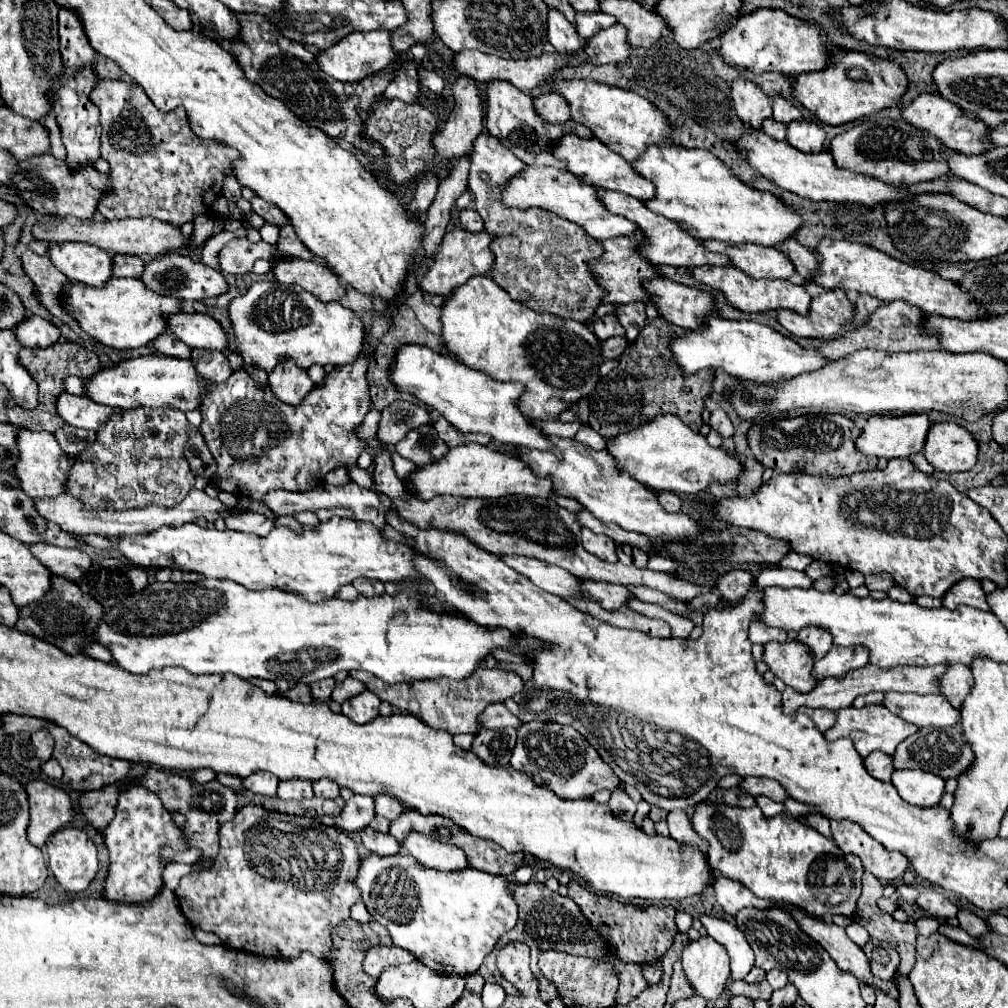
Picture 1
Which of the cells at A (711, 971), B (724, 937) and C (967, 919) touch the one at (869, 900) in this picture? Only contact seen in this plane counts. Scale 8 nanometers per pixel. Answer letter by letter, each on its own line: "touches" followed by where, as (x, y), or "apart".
A: apart
B: apart
C: apart

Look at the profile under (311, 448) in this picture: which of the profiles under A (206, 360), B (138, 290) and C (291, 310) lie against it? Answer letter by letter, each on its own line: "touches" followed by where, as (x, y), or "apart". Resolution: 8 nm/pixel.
A: touches (226, 380)
B: apart
C: touches (354, 358)

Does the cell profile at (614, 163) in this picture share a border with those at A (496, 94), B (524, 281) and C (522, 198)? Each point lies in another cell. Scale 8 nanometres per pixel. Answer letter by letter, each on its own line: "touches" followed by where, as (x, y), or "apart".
A: touches (555, 149)
B: apart
C: touches (581, 178)

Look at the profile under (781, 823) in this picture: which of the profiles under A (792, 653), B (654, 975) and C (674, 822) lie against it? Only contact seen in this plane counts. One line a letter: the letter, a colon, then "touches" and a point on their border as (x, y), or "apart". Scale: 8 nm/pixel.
A: apart
B: apart
C: touches (697, 833)

